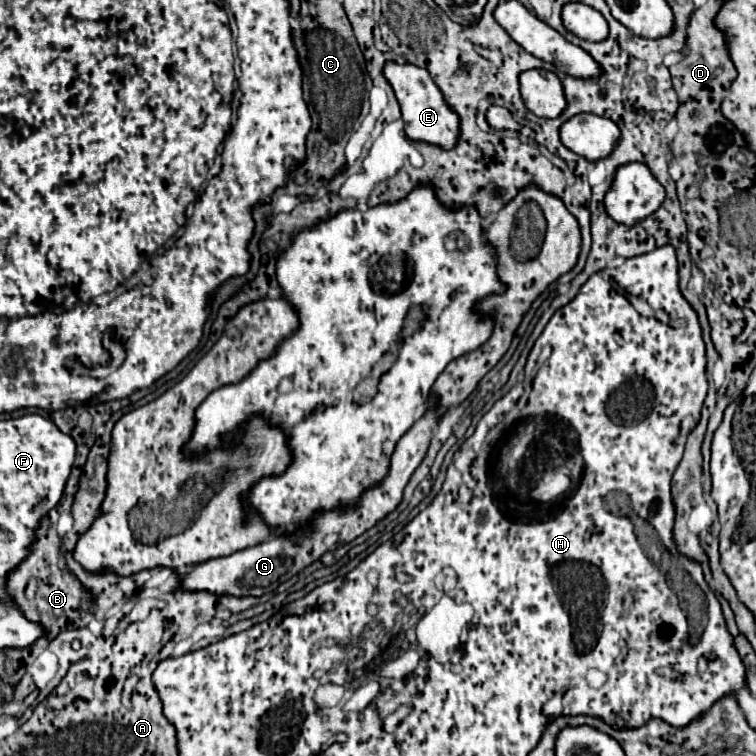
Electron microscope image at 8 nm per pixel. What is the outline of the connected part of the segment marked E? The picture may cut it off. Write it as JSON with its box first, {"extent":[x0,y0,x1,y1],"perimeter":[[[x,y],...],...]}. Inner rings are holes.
{"extent":[383,62,459,148],"perimeter":[[[387,62],[383,66],[383,74],[387,82],[391,84],[397,96],[397,102],[401,106],[401,114],[405,120],[405,134],[411,140],[425,140],[441,148],[453,148],[459,136],[459,118],[445,104],[443,94],[437,88],[437,84],[433,82],[431,74],[425,68],[419,68],[413,64],[397,64],[397,62]]]}

